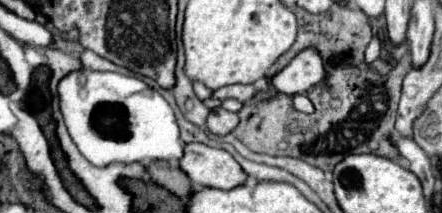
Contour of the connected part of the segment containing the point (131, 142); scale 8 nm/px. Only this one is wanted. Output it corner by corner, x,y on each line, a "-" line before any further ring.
79,70
67,74
59,82
59,98
61,98
61,112
67,124
67,130
77,144
79,152
95,166
103,168
115,162
133,164
145,162
153,164
155,160
181,160
183,158
183,140
179,138
179,126
173,114
173,108
167,100
147,86
143,80
133,76
123,76
115,72
95,72
95,70

